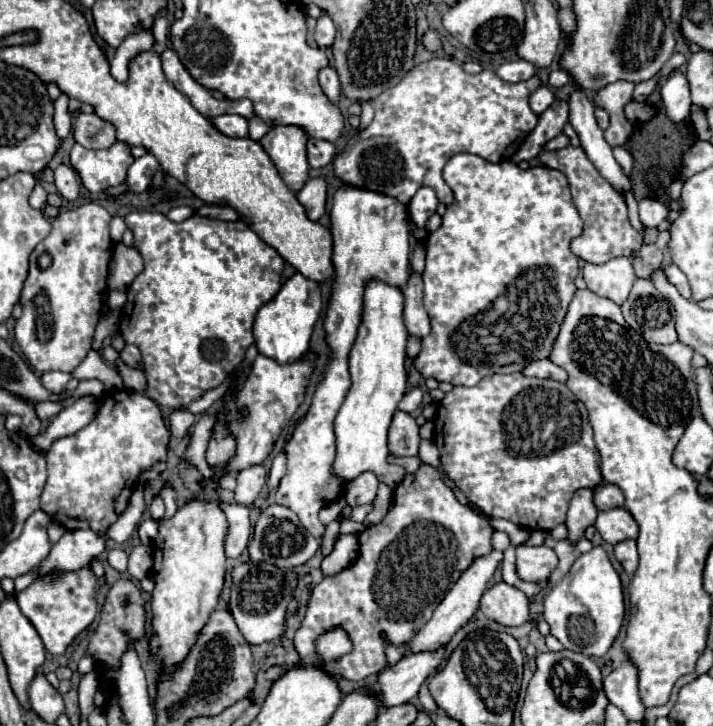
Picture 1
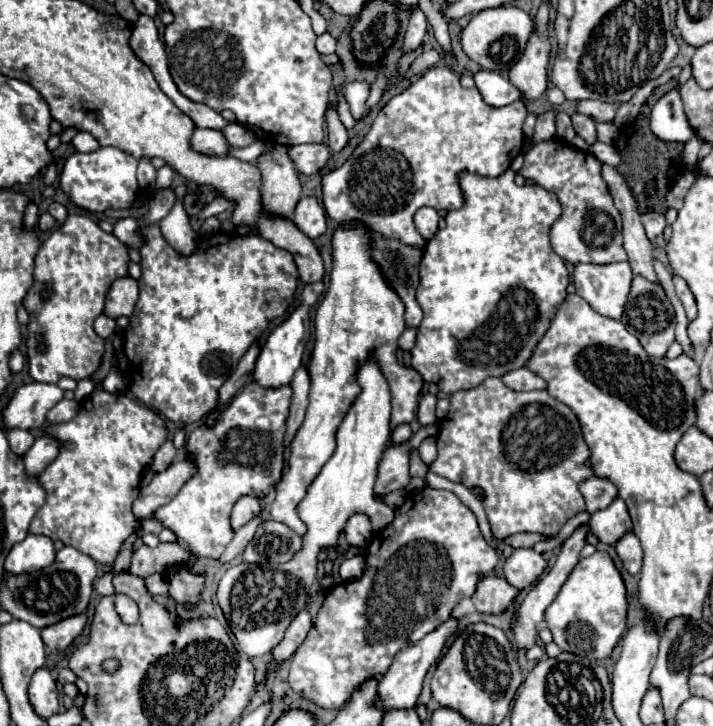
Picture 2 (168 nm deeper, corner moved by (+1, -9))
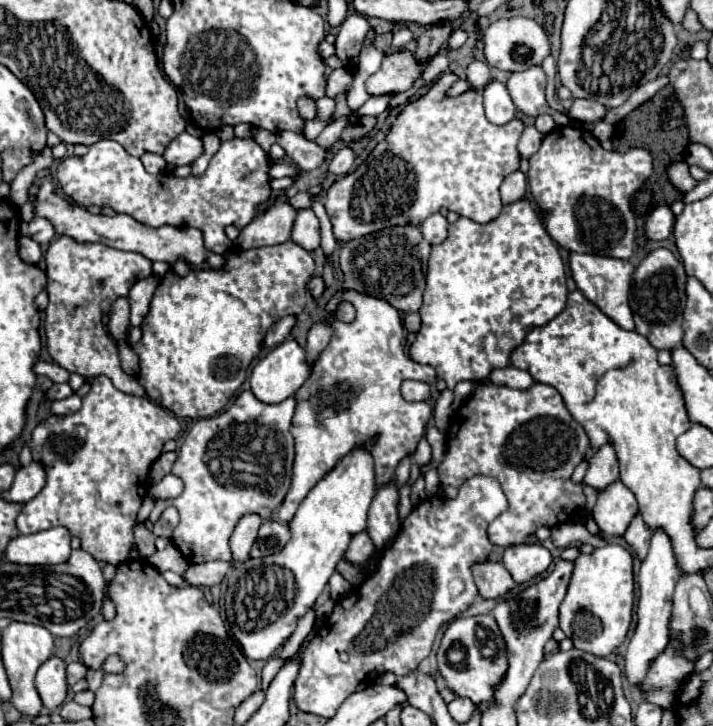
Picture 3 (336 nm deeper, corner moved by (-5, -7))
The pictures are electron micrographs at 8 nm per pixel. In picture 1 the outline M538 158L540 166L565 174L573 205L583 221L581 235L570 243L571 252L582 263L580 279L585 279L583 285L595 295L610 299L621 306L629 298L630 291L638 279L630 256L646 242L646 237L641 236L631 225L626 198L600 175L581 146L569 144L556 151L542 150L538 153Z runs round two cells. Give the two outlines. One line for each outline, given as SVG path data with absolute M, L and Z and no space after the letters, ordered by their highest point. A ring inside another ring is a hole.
M569 144L556 151L542 150L538 153L538 158L540 166L556 169L567 177L573 205L583 221L581 235L570 243L571 252L581 263L603 264L616 257L630 257L645 244L646 237L641 236L631 225L626 198L600 175L581 146Z
M625 256L613 258L603 264L584 262L581 265L581 280L582 277L585 279L583 285L589 289L589 291L593 291L593 293L599 295L599 297L610 299L620 306L629 298L630 291L633 288L636 279L638 279L632 265L632 258Z

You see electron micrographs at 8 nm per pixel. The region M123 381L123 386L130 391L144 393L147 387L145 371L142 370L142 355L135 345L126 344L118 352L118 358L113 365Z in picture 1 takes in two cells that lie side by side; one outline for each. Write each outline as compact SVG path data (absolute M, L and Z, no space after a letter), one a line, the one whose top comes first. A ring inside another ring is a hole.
M126 344L126 347L118 352L118 358L129 367L142 368L142 355L135 345Z
M117 358L113 365L123 381L123 386L130 391L144 393L147 387L145 371L142 368L134 368L126 365L122 359Z

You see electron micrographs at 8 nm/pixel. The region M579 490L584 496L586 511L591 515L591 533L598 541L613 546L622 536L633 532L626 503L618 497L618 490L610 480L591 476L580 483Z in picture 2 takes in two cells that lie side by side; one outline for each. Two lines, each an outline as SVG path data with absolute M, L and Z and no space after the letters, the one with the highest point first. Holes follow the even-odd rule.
M591 476L588 480L584 480L580 483L579 490L584 496L586 511L590 515L608 508L618 498L616 486L610 480L598 476Z
M620 497L616 498L608 508L591 514L589 525L591 533L598 538L598 541L610 546L615 545L628 532L633 532L633 522L626 503Z

